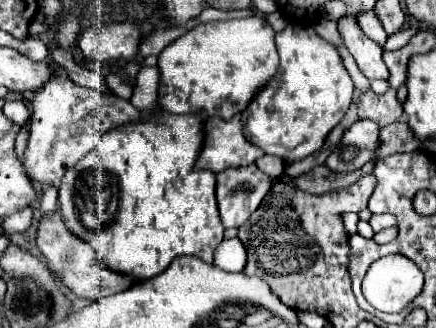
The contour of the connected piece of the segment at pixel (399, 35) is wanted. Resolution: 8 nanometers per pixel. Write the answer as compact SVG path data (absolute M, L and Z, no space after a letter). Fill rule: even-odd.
M409 28L409 30L399 30L399 32L395 32L395 34L391 34L389 38L387 38L387 42L385 42L385 46L383 46L383 50L387 52L387 50L397 50L399 46L403 46L413 34L417 32L417 28Z

